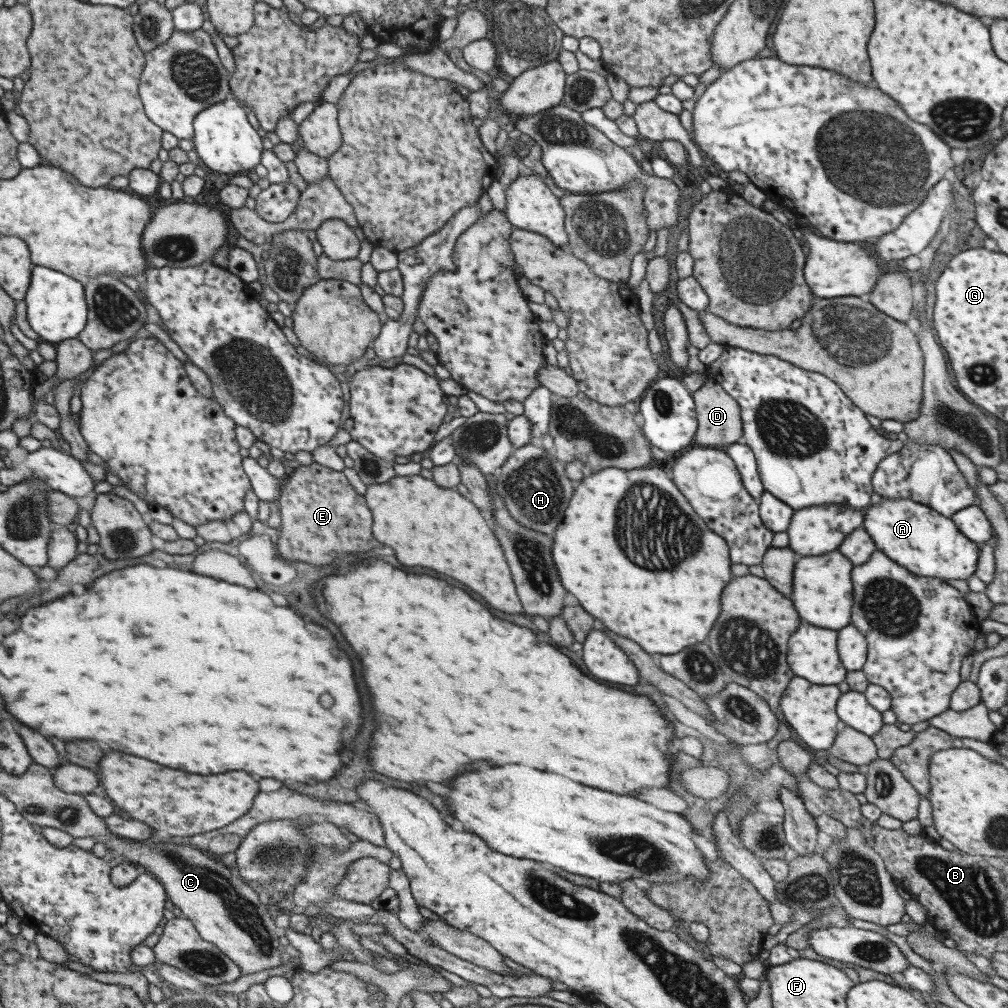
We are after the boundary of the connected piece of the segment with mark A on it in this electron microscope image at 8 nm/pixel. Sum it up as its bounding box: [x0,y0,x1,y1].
[861,499,979,581]

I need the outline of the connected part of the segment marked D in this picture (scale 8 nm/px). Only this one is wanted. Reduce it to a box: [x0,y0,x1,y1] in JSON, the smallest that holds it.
[692,380,742,446]

